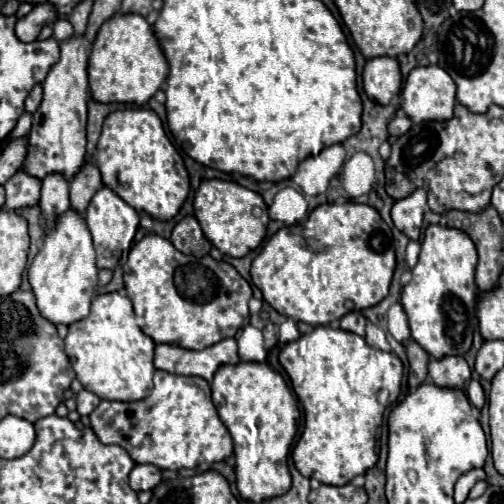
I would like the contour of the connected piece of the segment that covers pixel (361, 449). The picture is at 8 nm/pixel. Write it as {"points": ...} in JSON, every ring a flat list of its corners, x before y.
{"points":[[330,325,314,327,300,339,286,343,278,355,278,361,292,381,293,392,304,409,306,419,304,433,292,451,296,469,308,479,318,479,320,483,340,487,350,483,356,475,362,475,370,467,374,467,378,461,376,433,382,423,384,409,394,403,400,393,404,371,402,361,392,353,368,347,360,335]]}

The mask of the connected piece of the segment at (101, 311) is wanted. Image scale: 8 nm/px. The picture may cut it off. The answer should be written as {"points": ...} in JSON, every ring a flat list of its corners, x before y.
{"points":[[104,293,104,295,94,297,92,307,90,307,90,315,68,327,68,335,66,335,64,343,66,343,66,355,70,357,76,377,80,379,84,389,96,393,100,399,130,403,130,401,146,399,150,395,152,375,156,371,152,365,156,343,148,335,144,335,140,331,140,327,136,325,132,301,128,297,124,297,120,293]]}

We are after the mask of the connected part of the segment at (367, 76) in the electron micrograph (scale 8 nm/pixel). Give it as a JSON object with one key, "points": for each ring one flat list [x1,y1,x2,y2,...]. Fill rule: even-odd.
{"points":[[376,57,366,61,362,73,362,87,372,101,388,105,390,99,400,91,400,85,402,85,402,75,396,59]]}

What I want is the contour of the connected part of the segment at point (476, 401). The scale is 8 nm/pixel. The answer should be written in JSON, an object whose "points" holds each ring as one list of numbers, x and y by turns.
{"points":[[470,380,467,385,467,395,471,404,476,408,481,409,484,406,486,397,481,384,477,380]]}

